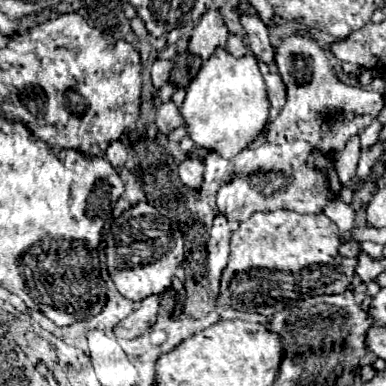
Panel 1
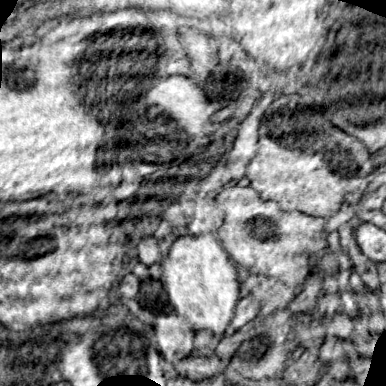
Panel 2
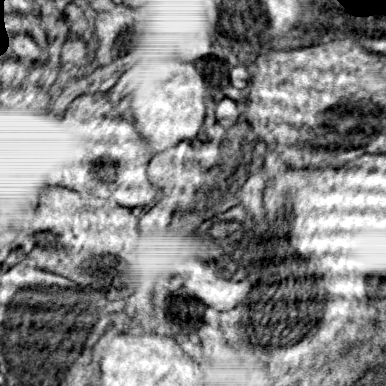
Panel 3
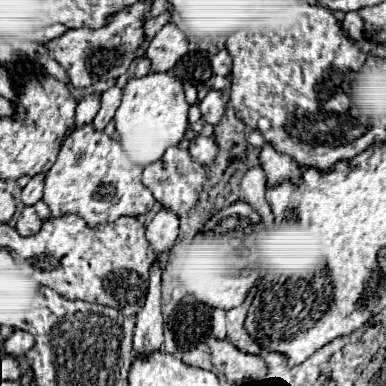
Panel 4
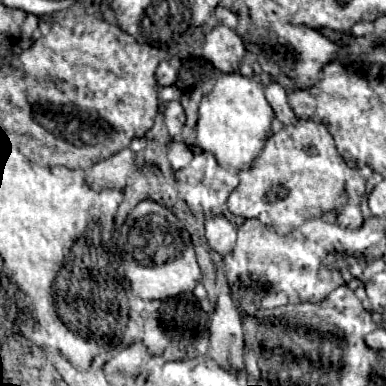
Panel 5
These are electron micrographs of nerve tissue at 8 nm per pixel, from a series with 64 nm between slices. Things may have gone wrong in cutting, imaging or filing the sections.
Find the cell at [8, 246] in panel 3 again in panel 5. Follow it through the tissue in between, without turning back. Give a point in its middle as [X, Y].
[382, 291]

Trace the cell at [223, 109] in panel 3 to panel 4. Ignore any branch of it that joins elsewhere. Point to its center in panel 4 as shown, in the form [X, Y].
[211, 108]

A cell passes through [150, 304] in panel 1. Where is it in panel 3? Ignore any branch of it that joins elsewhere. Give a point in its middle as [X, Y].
[214, 350]

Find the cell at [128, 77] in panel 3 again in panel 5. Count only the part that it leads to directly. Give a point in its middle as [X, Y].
[274, 94]

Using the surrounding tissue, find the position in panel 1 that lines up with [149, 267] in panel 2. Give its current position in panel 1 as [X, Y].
[172, 100]

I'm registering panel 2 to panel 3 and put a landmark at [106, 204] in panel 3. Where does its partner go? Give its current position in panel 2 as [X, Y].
[272, 194]

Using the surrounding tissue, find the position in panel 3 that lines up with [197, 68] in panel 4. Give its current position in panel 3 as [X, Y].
[215, 73]

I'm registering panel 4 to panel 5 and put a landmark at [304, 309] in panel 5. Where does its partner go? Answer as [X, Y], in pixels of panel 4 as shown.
[83, 309]

